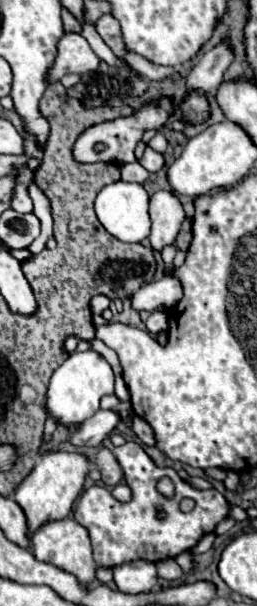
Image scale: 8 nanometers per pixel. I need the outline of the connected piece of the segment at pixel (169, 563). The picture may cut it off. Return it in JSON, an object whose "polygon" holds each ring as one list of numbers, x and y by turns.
{"polygon":[[165,559,157,563,157,575,165,581,175,581,183,575,183,569,177,565,175,559]]}

